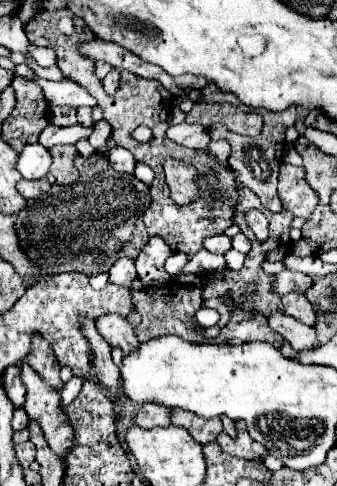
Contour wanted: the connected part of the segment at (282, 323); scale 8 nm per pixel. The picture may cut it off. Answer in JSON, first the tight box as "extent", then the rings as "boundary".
{"extent":[268,311,316,351],"boundary":[[[274,311],[268,317],[268,325],[280,333],[292,347],[296,347],[298,351],[304,349],[314,349],[316,347],[316,333],[312,327],[300,323],[298,319],[282,313],[282,311]]]}

